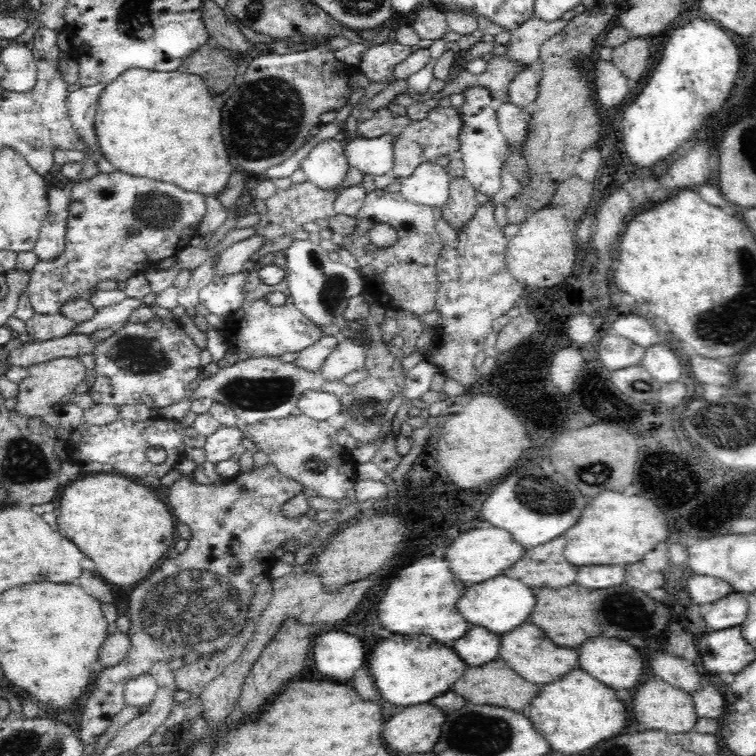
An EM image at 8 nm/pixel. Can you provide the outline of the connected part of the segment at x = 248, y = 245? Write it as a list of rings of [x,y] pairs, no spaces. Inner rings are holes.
[[[252,235],[238,241],[221,253],[214,262],[214,278],[227,274],[236,274],[244,266],[249,265],[250,258],[262,248],[262,236]]]

